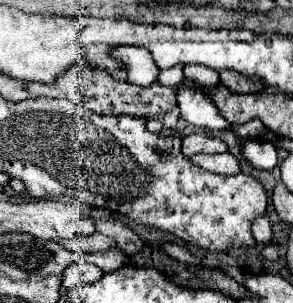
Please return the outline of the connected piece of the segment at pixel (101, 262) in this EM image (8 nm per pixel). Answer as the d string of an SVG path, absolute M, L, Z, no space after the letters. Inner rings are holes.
M109 250L109 252L99 252L99 254L89 254L85 252L85 262L91 262L95 266L99 266L103 272L111 272L121 268L123 264L127 264L127 256L121 250Z

